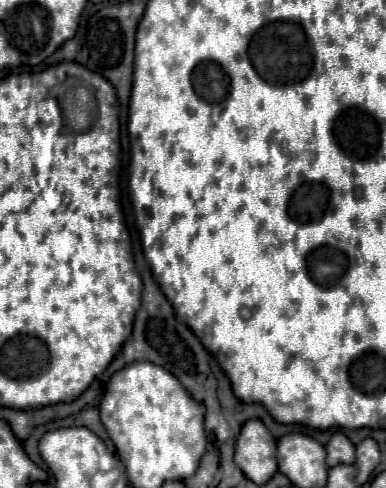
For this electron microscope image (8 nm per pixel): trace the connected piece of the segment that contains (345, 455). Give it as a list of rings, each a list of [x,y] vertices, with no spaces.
[[[341,431],[333,433],[325,449],[327,449],[327,467],[335,467],[341,463],[355,463],[355,445]]]

